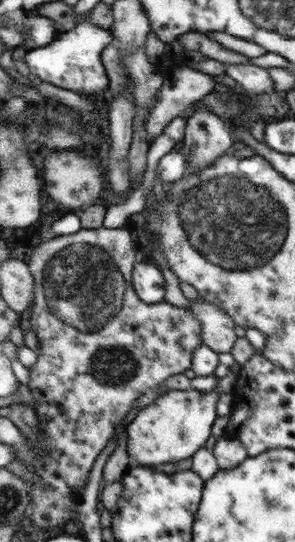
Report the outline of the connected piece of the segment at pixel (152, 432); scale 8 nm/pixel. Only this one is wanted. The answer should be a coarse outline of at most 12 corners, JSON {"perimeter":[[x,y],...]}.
{"perimeter":[[171,390],[125,428],[132,466],[193,456],[217,390]]}

